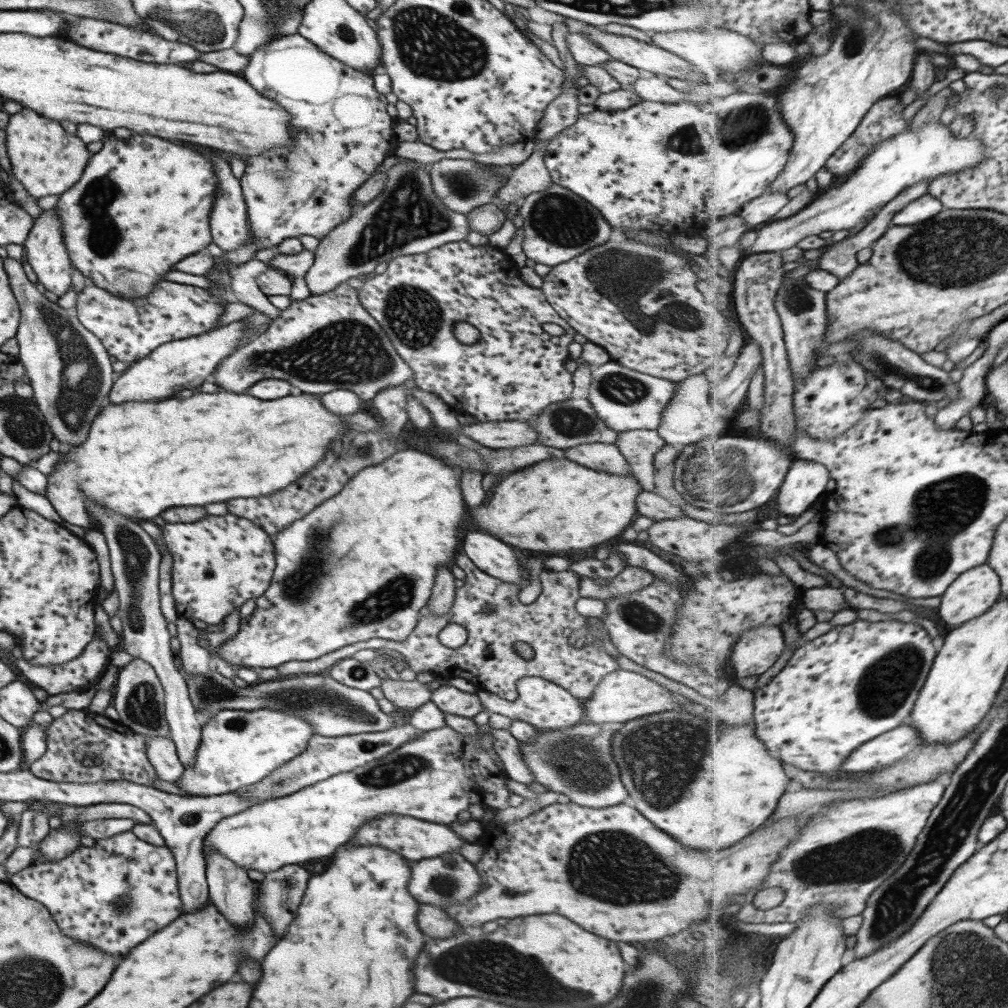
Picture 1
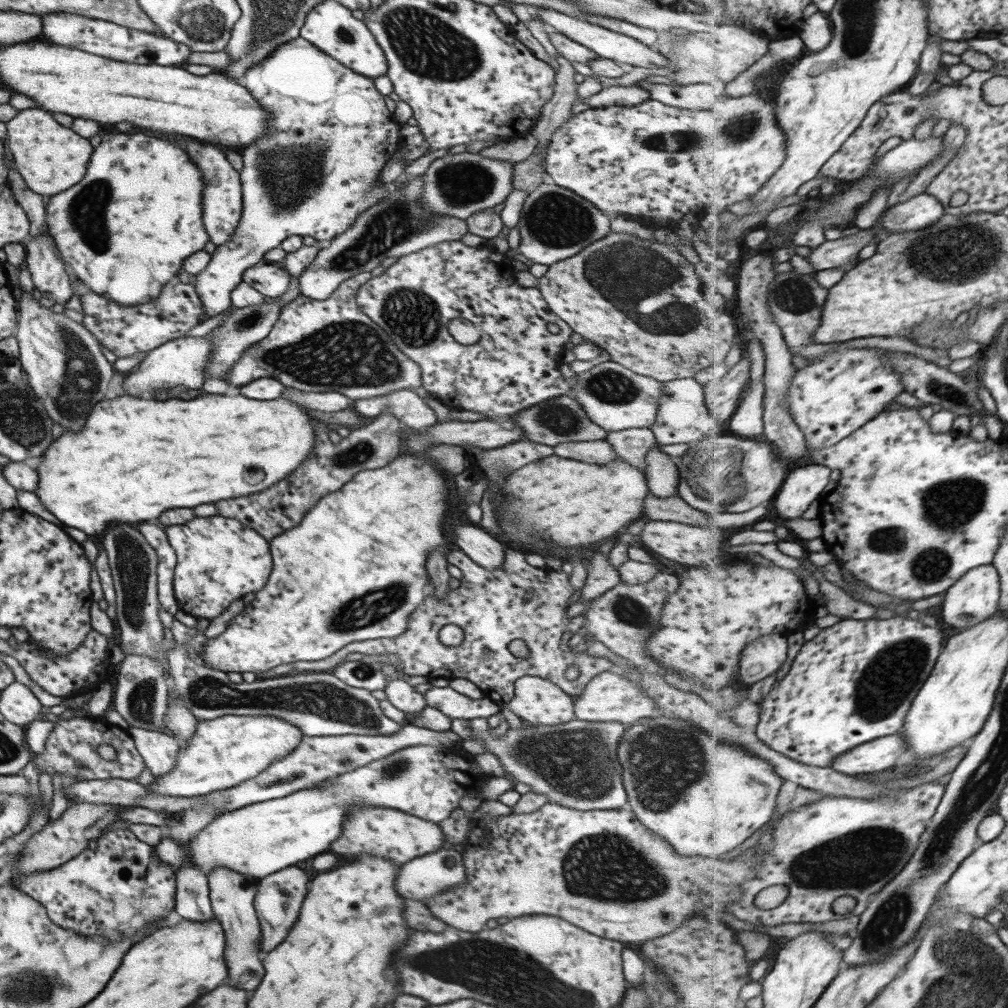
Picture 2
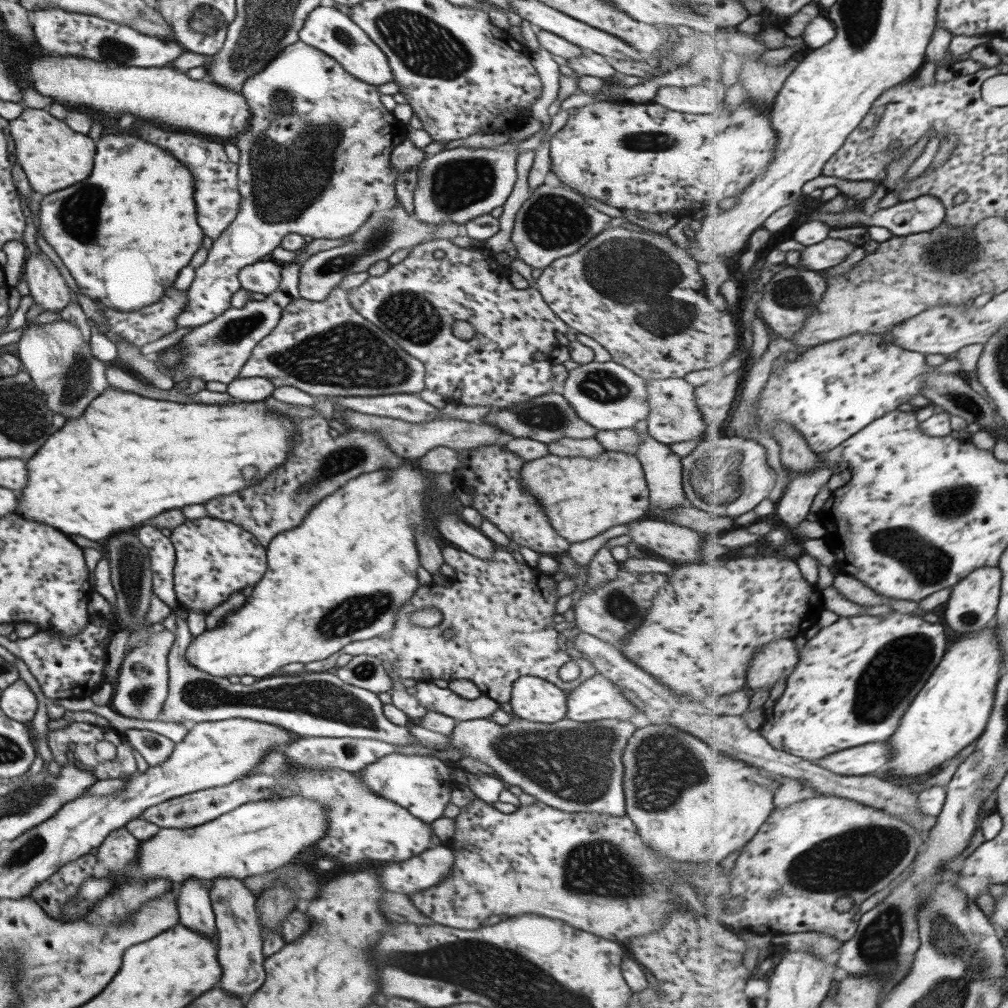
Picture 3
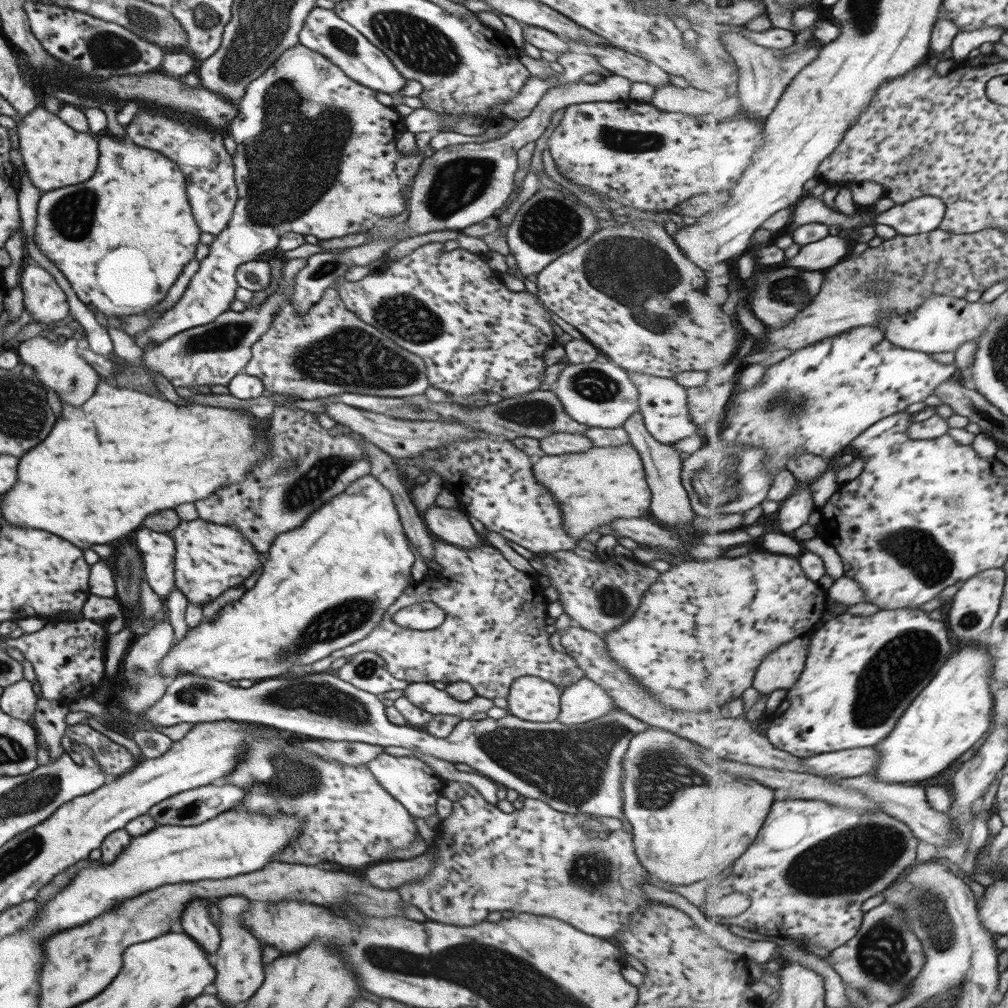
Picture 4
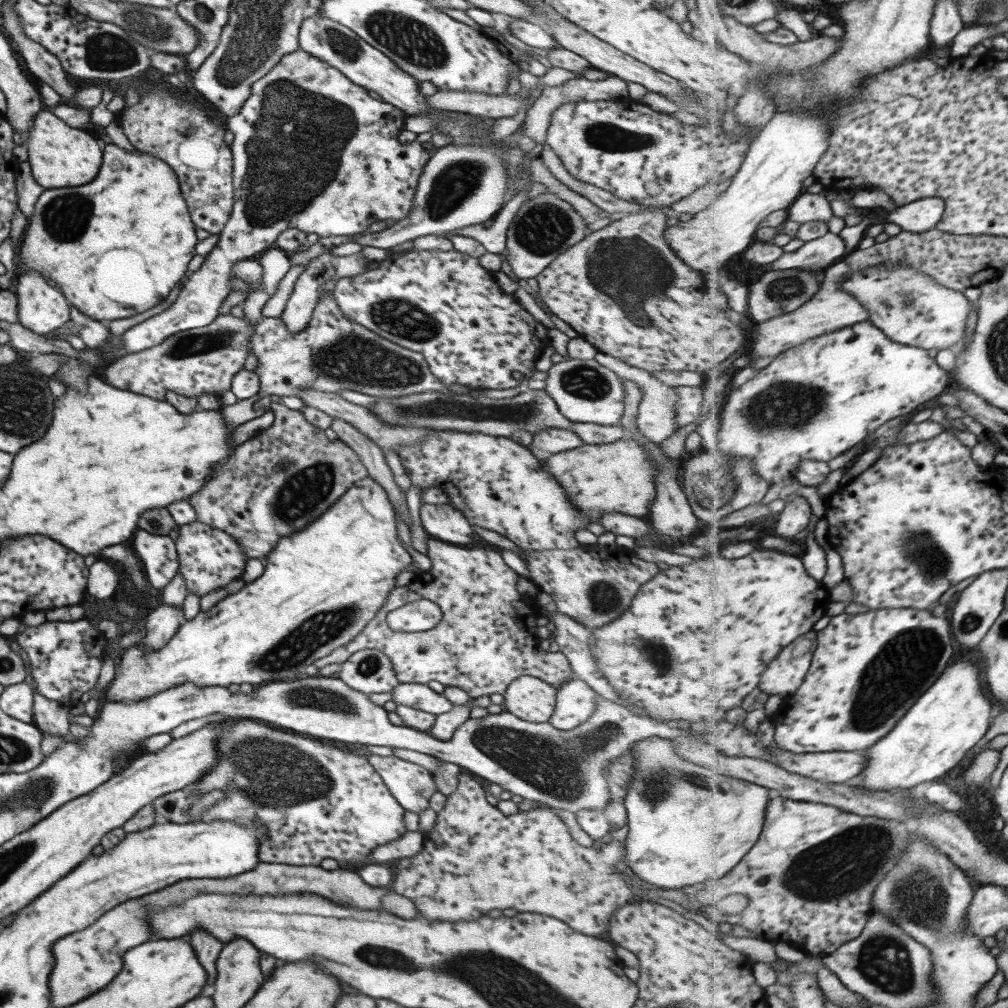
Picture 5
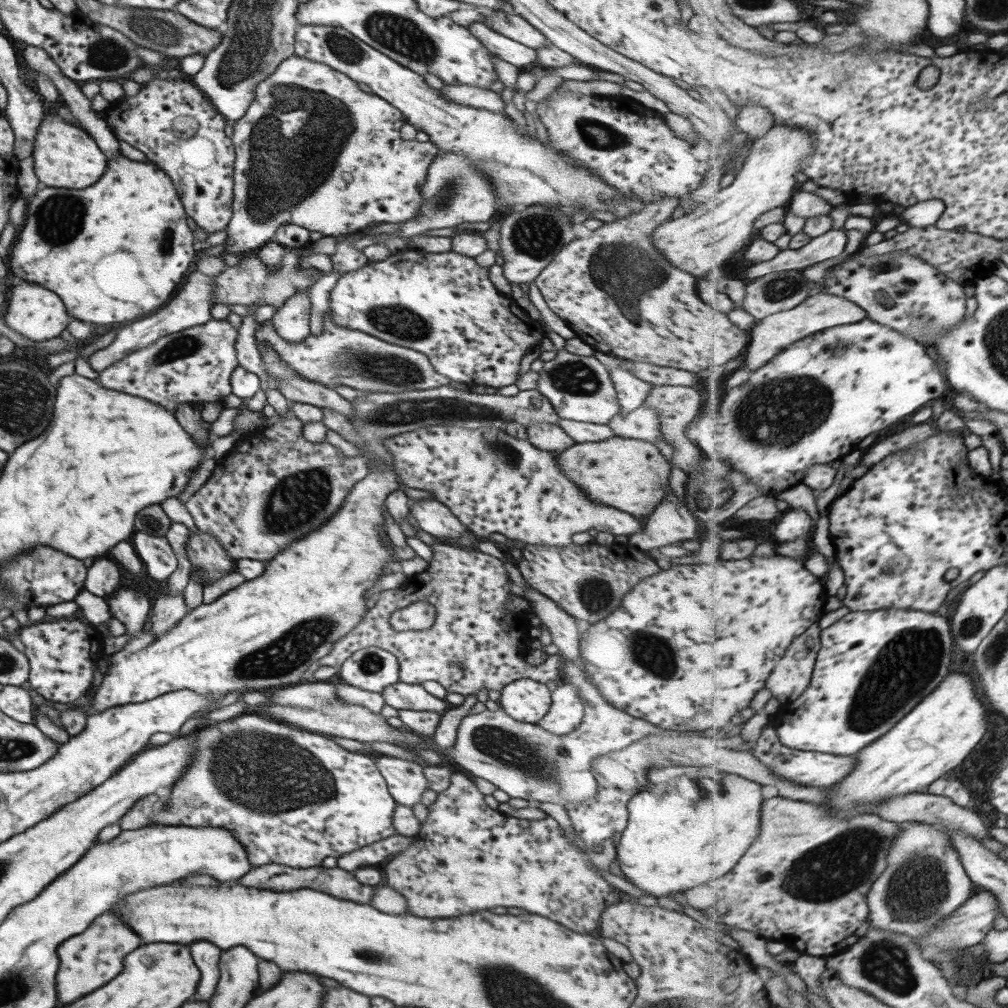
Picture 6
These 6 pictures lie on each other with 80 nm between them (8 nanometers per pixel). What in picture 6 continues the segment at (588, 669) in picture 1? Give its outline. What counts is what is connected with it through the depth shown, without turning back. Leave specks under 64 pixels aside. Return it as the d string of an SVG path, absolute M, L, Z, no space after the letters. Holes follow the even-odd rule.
M439 542L430 548L431 560L425 572L412 576L415 586L378 592L373 608L367 610L359 624L335 642L318 663L338 668L356 650L375 646L396 658L399 682L420 685L425 680L435 680L446 692L457 692L464 697L476 694L481 688L500 691L506 684L520 678L530 678L541 684L549 680L561 682L562 656L559 653L547 655L537 666L525 661L529 648L526 613L505 610L510 591L507 590L509 579L501 560L480 551ZM418 600L435 608L433 624L415 632L392 629L387 623L389 614Z

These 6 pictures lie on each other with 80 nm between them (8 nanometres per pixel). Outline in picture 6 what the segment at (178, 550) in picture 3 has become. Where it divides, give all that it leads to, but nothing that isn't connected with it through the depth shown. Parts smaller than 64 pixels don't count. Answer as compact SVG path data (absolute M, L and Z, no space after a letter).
M189 530L189 540L185 544L185 556L190 564L190 576L201 585L217 580L234 570L233 560L221 544L203 531Z

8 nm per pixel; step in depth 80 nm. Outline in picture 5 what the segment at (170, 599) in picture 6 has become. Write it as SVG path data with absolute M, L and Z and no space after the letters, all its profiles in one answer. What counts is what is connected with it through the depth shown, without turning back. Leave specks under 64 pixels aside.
M159 603L145 618L145 635L140 639L146 652L159 650L173 636L184 620L183 611L173 604Z

